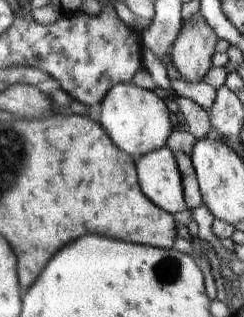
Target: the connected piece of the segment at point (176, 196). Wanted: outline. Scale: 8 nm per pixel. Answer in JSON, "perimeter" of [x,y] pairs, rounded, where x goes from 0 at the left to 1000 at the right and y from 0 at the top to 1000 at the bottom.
{"perimeter":[[[684,464],[652,473],[607,479],[590,492],[549,492],[549,521],[557,524],[566,580],[582,609],[623,644],[680,669],[713,678],[762,659],[754,628],[754,599],[746,587],[746,555],[705,473]]]}

